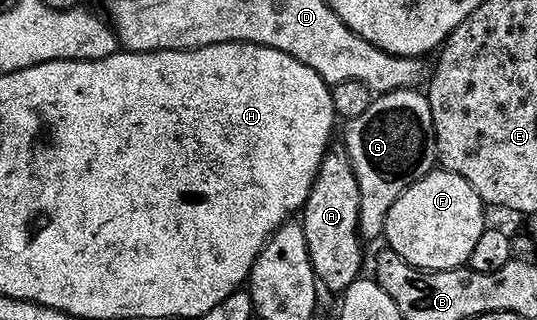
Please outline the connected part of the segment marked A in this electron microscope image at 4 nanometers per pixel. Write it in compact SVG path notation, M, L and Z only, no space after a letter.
M335 154L328 155L301 213L301 223L309 242L315 275L331 288L346 290L360 279L363 244L359 241L359 207L362 204L365 198L359 192L359 179L351 168L351 159L346 154L340 155L340 160Z

